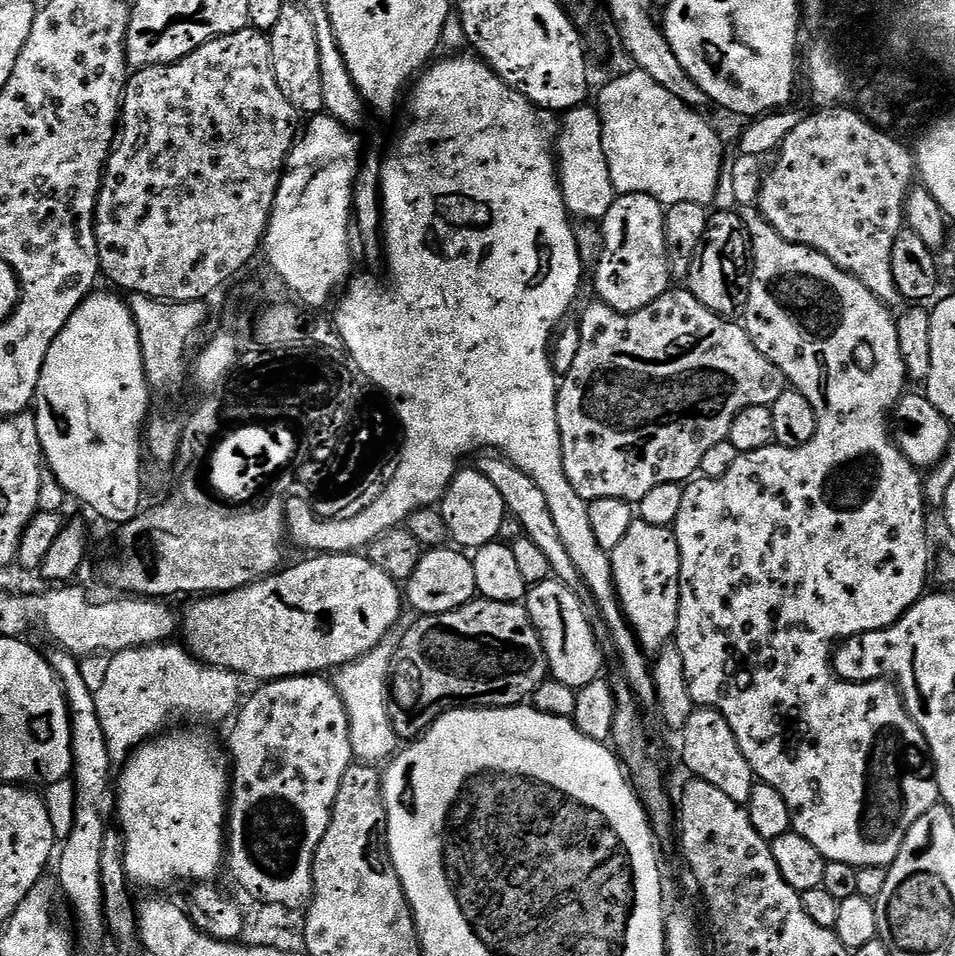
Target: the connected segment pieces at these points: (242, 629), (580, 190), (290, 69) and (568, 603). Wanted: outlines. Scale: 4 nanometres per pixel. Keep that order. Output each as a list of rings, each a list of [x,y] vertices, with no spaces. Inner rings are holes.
[[[336,550],[333,556],[322,556],[323,554],[312,554],[308,560],[300,560],[297,564],[289,563],[273,576],[265,576],[263,580],[255,580],[252,584],[242,586],[233,592],[217,592],[215,594],[204,594],[196,600],[188,609],[182,612],[182,636],[184,632],[183,647],[191,653],[192,657],[199,660],[201,664],[214,668],[223,668],[233,672],[240,678],[249,676],[255,682],[271,682],[274,680],[285,680],[287,676],[310,676],[313,674],[328,674],[333,670],[343,667],[344,664],[352,663],[362,658],[368,651],[389,639],[388,631],[395,626],[400,618],[400,604],[402,608],[402,588],[397,581],[390,578],[390,574],[378,570],[374,562],[368,560],[367,555],[357,554],[349,550]]]
[[[583,104],[579,108],[572,108],[563,117],[562,130],[559,138],[556,138],[556,153],[560,188],[563,190],[563,200],[569,213],[573,217],[580,217],[586,222],[601,221],[610,210],[610,206],[616,197],[613,183],[610,182],[609,166],[606,163],[605,150],[602,147],[601,118],[595,107]]]
[[[292,2],[285,3],[282,15],[279,16],[277,24],[273,26],[268,36],[272,51],[274,78],[278,82],[278,90],[282,92],[282,98],[286,98],[286,102],[290,102],[290,106],[296,109],[297,113],[320,114],[324,112],[324,106],[322,102],[322,74],[319,73],[318,38],[311,15],[303,7],[300,6],[300,8]]]
[[[549,578],[529,587],[526,607],[538,630],[551,679],[575,689],[590,686],[590,682],[601,679],[600,666],[604,660],[600,654],[600,642],[584,613],[584,604],[574,592],[562,581]]]

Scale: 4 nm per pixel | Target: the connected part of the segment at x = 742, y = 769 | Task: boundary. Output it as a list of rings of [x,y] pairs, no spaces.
[[[696,706],[682,731],[684,745],[680,748],[680,756],[689,768],[691,775],[702,782],[710,782],[722,794],[728,795],[733,802],[747,806],[750,794],[758,783],[750,770],[750,762],[746,762],[746,754],[742,754],[742,746],[738,746],[738,738],[734,738],[734,730],[730,730],[730,722],[718,710]]]

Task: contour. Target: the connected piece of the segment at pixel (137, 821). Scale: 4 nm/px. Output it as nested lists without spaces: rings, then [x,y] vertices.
[[[172,732],[157,735],[155,738],[141,744],[126,760],[120,769],[120,785],[115,785],[114,800],[120,811],[120,824],[124,834],[124,866],[129,881],[133,885],[141,884],[144,890],[164,890],[167,884],[175,880],[192,880],[188,882],[215,881],[216,871],[222,868],[226,860],[226,821],[228,819],[228,798],[230,795],[230,764],[225,753],[216,749],[216,744],[204,732]]]

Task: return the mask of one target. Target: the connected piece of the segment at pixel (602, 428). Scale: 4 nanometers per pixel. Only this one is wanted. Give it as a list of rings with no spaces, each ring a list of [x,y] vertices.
[[[675,290],[666,291],[654,302],[650,302],[650,306],[646,306],[637,312],[619,312],[605,304],[593,302],[580,316],[580,345],[577,346],[576,353],[572,356],[572,365],[569,366],[568,373],[565,376],[563,373],[556,389],[556,413],[558,414],[558,430],[562,438],[562,466],[564,467],[564,473],[570,482],[570,486],[574,486],[574,490],[578,490],[578,494],[583,500],[591,502],[598,498],[618,498],[619,500],[628,501],[633,506],[639,505],[640,500],[646,498],[646,494],[650,494],[650,490],[654,490],[654,486],[662,486],[663,484],[683,485],[685,482],[691,481],[700,471],[700,463],[706,454],[706,450],[710,450],[717,442],[728,439],[730,426],[734,422],[734,418],[738,418],[738,414],[742,410],[746,410],[750,406],[771,406],[775,400],[782,398],[782,394],[788,387],[788,379],[784,377],[782,370],[778,370],[778,366],[774,366],[774,362],[770,362],[770,358],[766,358],[756,349],[754,342],[750,342],[748,331],[744,327],[739,323],[729,322],[725,317],[714,314],[706,306],[702,306],[702,302],[698,302],[698,298],[694,298],[692,292],[687,290],[681,290],[681,292],[675,292]]]

